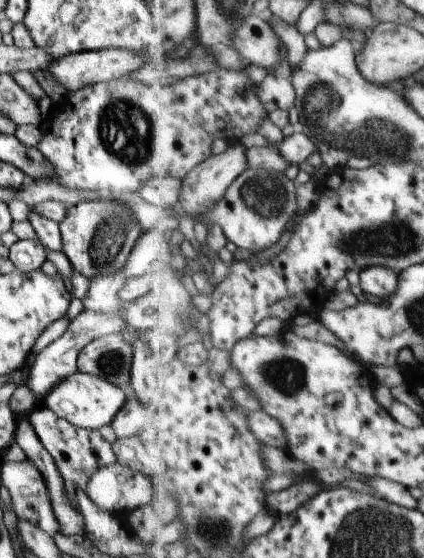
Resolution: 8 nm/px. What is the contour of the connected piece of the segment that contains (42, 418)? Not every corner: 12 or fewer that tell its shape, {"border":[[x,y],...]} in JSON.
{"border":[[41,405],[27,419],[75,506],[101,467],[116,463],[98,430]]}

